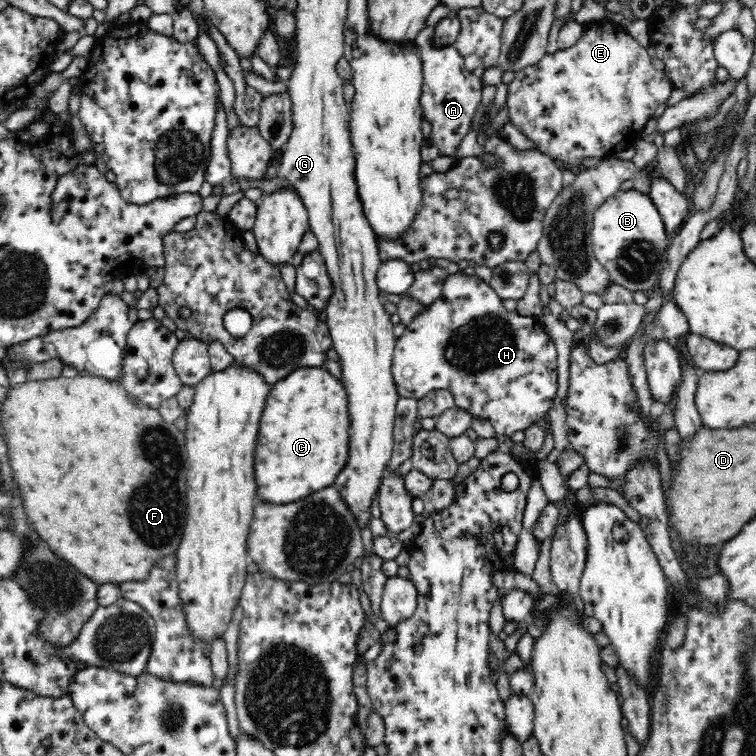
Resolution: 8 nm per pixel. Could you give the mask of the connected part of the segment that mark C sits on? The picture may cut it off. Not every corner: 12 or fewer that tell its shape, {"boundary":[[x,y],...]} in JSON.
{"boundary":[[322,367],[270,388],[257,497],[288,504],[350,458],[349,396]]}

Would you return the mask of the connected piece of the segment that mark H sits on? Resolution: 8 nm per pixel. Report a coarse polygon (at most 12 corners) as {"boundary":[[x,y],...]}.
{"boundary":[[448,275],[396,340],[399,398],[450,389],[511,437],[547,415],[554,342]]}

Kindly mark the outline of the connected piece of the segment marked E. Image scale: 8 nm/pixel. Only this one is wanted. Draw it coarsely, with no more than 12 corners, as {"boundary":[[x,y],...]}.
{"boundary":[[607,18],[508,84],[563,169],[629,155],[673,90]]}

